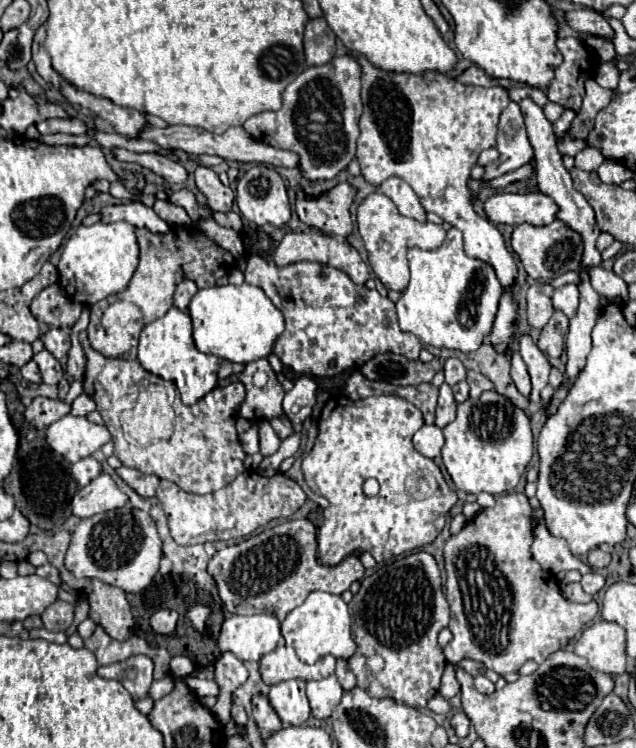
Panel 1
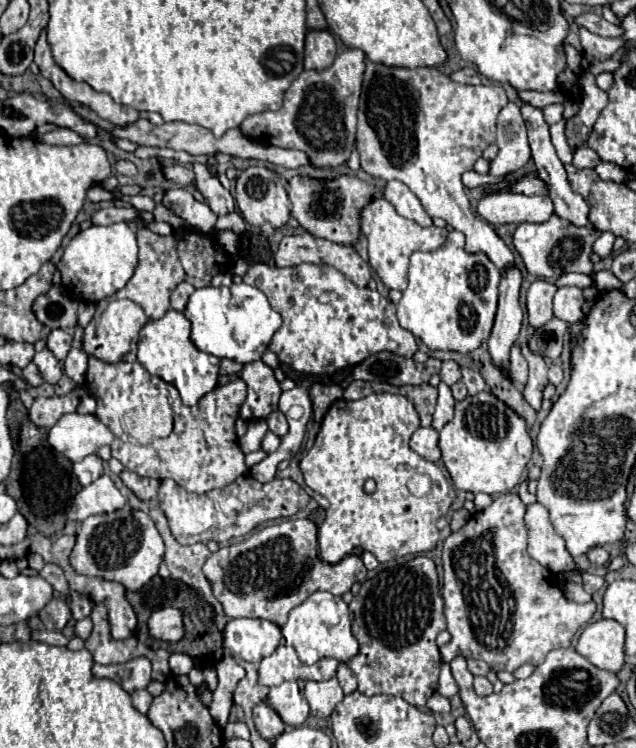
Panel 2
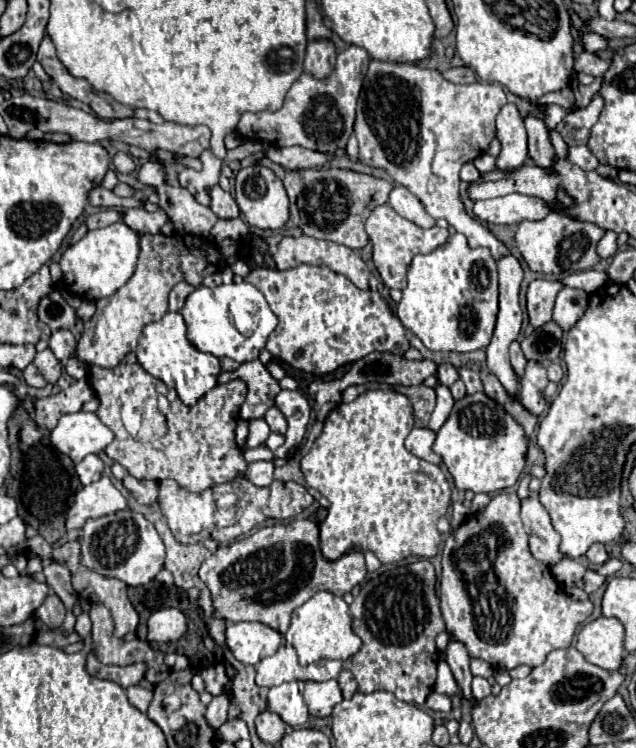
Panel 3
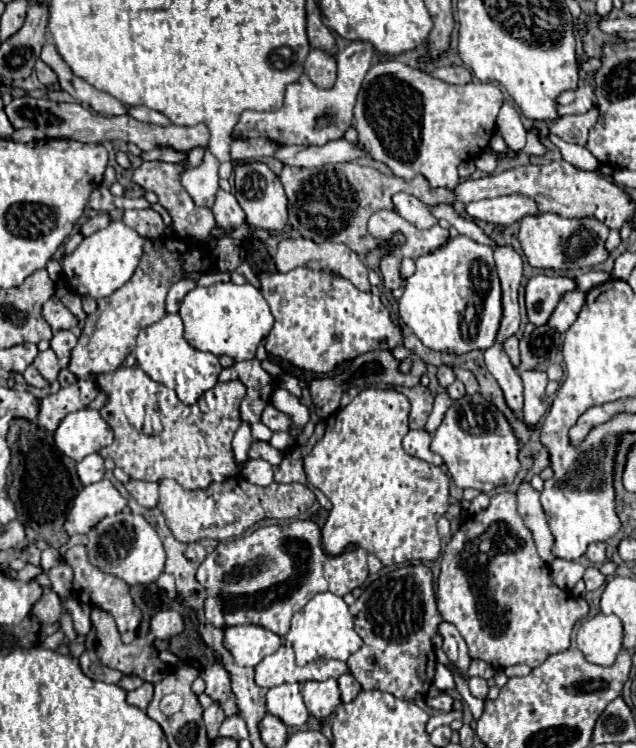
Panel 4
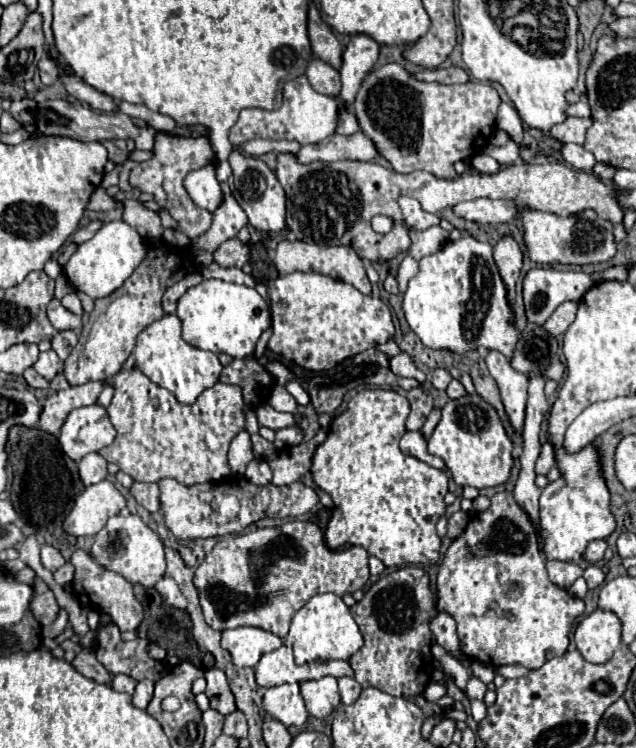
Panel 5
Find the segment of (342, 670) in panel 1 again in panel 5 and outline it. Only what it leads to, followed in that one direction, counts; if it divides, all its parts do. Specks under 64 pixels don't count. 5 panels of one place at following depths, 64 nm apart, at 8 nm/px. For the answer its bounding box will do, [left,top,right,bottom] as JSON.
[338,678,362,704]

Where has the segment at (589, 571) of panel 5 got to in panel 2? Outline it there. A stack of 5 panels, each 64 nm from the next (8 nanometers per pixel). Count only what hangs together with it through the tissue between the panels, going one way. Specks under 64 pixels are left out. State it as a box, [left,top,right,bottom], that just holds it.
[582,572,604,594]

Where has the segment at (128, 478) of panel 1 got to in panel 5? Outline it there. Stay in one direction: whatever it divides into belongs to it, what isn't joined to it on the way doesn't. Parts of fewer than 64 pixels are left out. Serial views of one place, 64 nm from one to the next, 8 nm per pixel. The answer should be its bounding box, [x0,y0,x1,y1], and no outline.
[130,482,160,512]

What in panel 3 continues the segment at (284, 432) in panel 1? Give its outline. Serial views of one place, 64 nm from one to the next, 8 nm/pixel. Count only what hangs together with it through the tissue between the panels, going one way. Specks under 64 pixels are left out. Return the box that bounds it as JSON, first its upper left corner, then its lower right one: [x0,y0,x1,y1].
[264,408,286,434]

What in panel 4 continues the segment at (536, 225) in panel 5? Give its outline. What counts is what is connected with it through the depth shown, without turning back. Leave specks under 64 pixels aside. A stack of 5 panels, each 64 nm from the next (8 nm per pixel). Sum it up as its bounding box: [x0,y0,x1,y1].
[518,214,610,270]

